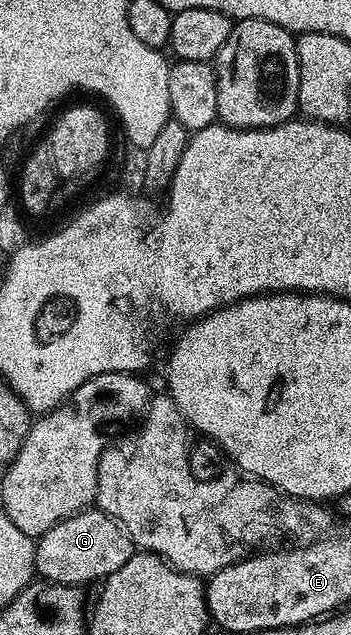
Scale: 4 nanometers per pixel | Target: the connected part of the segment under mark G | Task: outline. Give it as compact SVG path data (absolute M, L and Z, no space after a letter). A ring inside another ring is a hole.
M83 510L56 522L52 530L37 537L34 550L35 573L52 584L87 586L93 580L101 582L120 570L120 566L124 566L124 562L134 556L136 546L123 529L108 530L106 519L110 515L106 510L100 514L88 514Z

